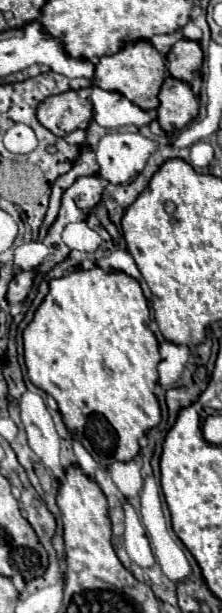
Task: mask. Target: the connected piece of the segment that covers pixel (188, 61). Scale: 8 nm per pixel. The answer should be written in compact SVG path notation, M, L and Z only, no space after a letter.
M180 40L168 54L168 72L172 78L192 84L196 72L202 66L202 48L198 42Z

